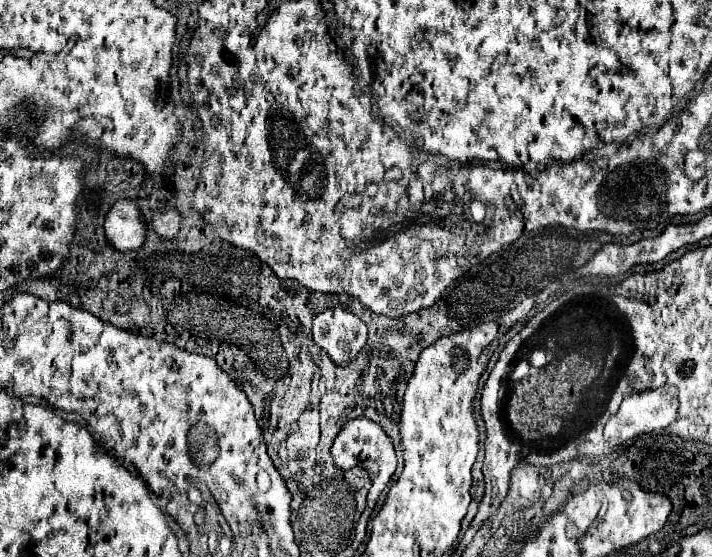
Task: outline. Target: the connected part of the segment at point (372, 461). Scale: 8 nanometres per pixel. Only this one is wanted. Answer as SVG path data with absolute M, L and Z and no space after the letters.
M367 418L349 420L343 426L343 432L339 432L333 442L333 462L343 470L361 466L369 472L369 476L373 480L373 494L367 496L365 516L371 516L381 492L387 488L387 484L389 484L389 480L397 468L397 454L395 454L391 438L375 422L371 422Z

